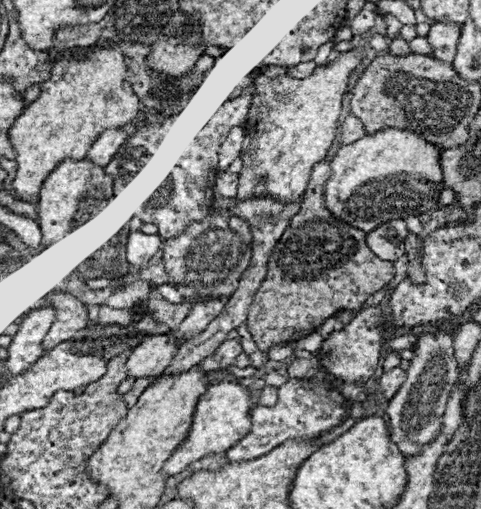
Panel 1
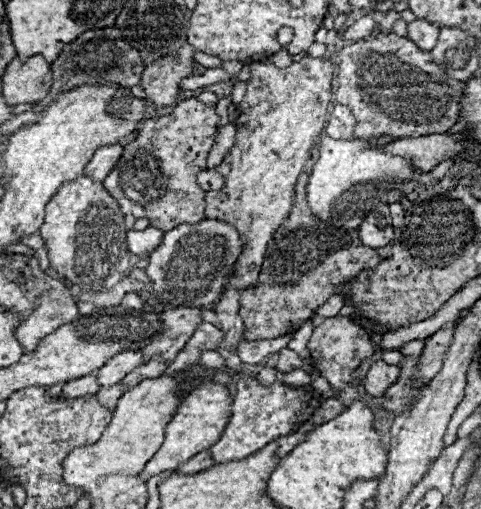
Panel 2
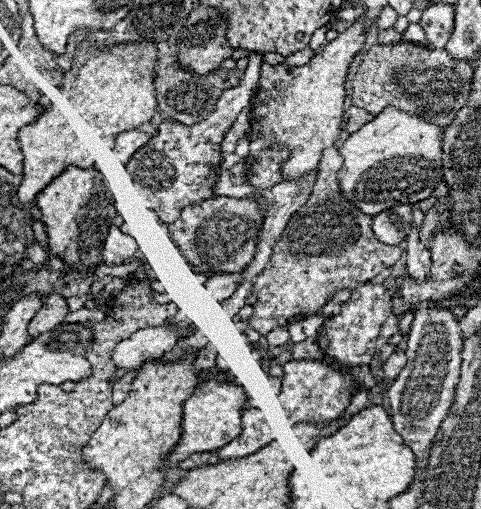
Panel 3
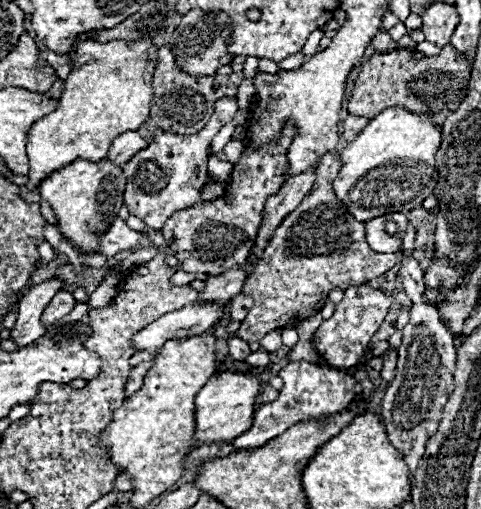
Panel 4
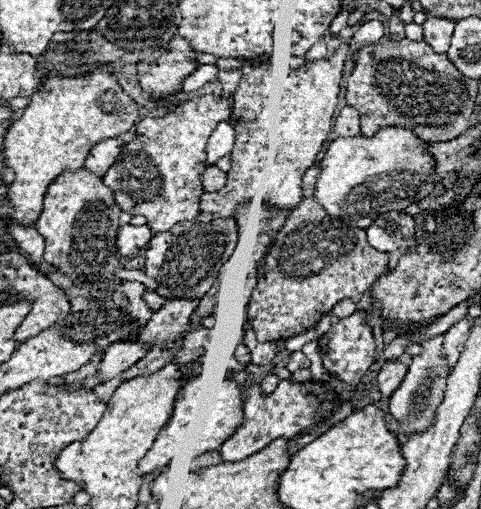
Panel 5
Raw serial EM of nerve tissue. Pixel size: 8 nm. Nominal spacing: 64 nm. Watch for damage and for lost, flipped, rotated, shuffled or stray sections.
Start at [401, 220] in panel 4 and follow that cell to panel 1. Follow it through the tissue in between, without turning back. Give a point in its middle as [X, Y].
[388, 242]

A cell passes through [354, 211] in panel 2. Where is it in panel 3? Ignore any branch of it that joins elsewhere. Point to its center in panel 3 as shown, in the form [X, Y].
[396, 159]

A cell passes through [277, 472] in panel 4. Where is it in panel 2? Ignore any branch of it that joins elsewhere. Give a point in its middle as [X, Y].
[230, 500]

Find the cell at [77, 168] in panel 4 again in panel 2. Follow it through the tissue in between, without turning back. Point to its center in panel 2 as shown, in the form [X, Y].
[84, 227]

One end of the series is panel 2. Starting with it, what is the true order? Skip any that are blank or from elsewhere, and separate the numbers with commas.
2, 5, 1, 3, 4

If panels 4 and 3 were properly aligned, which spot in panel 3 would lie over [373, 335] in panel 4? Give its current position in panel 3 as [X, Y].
[381, 328]

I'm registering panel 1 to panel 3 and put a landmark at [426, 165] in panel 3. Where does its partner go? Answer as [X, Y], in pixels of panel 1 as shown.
[429, 181]

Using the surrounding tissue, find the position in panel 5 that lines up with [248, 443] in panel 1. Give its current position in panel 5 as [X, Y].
[245, 439]

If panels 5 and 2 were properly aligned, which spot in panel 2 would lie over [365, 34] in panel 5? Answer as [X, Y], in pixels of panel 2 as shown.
[356, 32]

